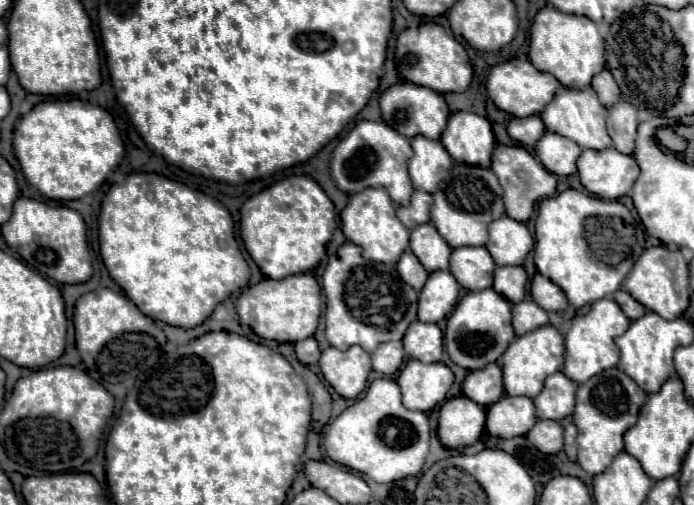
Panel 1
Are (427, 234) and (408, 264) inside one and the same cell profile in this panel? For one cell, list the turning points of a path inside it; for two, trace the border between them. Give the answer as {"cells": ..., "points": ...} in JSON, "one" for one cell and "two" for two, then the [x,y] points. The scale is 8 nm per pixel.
{"cells":"two","points":[[409,249],[412,249],[414,251],[414,254],[417,255],[418,260],[422,263],[422,266],[425,266],[426,270],[429,273]]}

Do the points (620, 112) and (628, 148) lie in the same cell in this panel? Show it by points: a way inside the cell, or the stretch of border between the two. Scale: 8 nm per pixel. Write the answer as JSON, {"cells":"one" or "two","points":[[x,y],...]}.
{"cells":"one","points":[[627,147]]}

